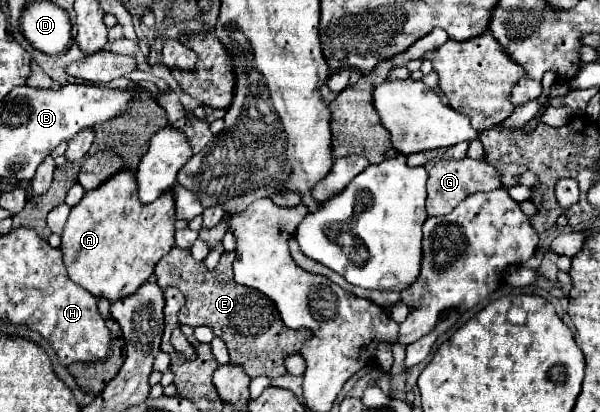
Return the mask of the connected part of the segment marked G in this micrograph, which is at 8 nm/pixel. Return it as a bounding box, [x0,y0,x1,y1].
[425,159,501,217]

